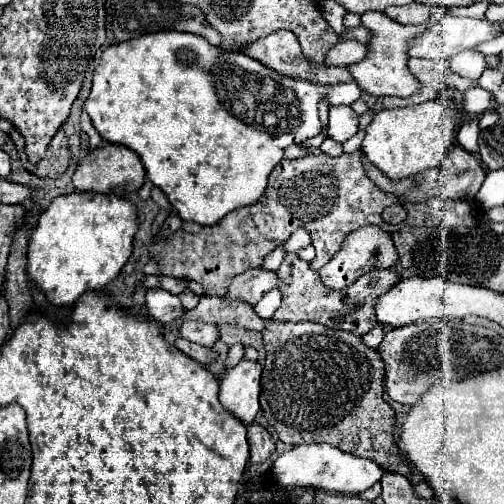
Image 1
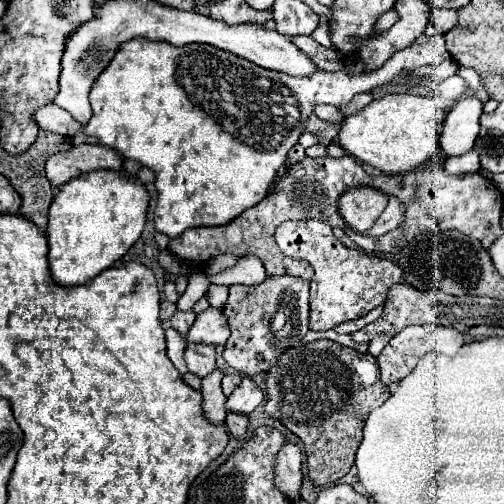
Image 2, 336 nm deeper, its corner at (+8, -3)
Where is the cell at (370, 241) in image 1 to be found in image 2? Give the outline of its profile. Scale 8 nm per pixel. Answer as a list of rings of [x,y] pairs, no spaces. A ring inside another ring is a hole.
[[[298,220],[298,222],[284,222],[276,228],[276,244],[284,254],[296,260],[306,260],[314,268],[314,278],[310,280],[310,328],[312,330],[328,330],[346,320],[356,320],[366,316],[372,308],[384,302],[388,288],[392,284],[402,282],[402,272],[396,264],[386,258],[366,254],[362,250],[346,248],[340,240],[334,238],[332,228],[320,220]]]

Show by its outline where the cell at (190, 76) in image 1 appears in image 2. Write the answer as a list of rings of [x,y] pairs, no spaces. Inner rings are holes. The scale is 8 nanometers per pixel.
[[[422,34],[418,40],[414,40],[414,44],[410,44],[410,46],[406,46],[404,50],[398,50],[398,52],[394,52],[394,56],[382,66],[382,68],[378,68],[376,72],[370,72],[370,74],[348,74],[348,72],[324,72],[324,70],[320,70],[320,72],[316,72],[316,74],[312,74],[312,76],[308,76],[308,78],[294,78],[294,76],[288,76],[288,74],[282,74],[282,72],[274,72],[274,70],[266,70],[266,68],[260,68],[260,66],[256,66],[256,64],[252,64],[252,62],[248,62],[248,60],[244,60],[244,58],[238,58],[238,56],[234,56],[234,54],[230,54],[230,52],[226,52],[226,50],[218,50],[218,48],[214,48],[214,46],[206,46],[204,50],[198,50],[198,46],[194,46],[194,44],[186,44],[186,46],[172,46],[172,44],[168,44],[168,42],[152,42],[152,40],[148,40],[148,38],[134,38],[134,40],[128,40],[128,42],[124,42],[122,46],[120,46],[120,50],[116,52],[116,56],[110,60],[110,64],[106,66],[106,70],[96,78],[96,82],[92,84],[92,90],[90,90],[90,104],[92,104],[92,110],[94,110],[94,114],[92,114],[92,118],[90,118],[90,122],[82,128],[82,132],[86,134],[86,136],[92,136],[92,138],[98,138],[98,144],[102,144],[102,146],[108,146],[108,148],[114,148],[114,150],[118,150],[124,158],[130,158],[130,160],[136,160],[136,162],[140,162],[142,166],[146,166],[146,168],[150,168],[150,170],[154,170],[155,174],[155,187],[158,192],[158,198],[156,200],[156,210],[154,210],[154,226],[156,226],[156,230],[158,232],[164,232],[166,236],[170,236],[170,238],[176,238],[176,236],[180,236],[186,228],[192,228],[192,226],[222,226],[222,224],[228,224],[230,220],[234,220],[240,212],[244,212],[246,208],[252,208],[254,204],[258,204],[262,198],[264,198],[264,194],[268,192],[268,188],[270,188],[270,184],[274,182],[274,178],[278,176],[278,170],[284,166],[284,162],[286,162],[286,156],[288,156],[288,152],[290,152],[290,148],[298,142],[298,138],[302,136],[302,132],[304,132],[304,128],[306,128],[306,124],[308,124],[308,118],[310,118],[310,114],[314,114],[314,108],[318,106],[318,104],[332,104],[332,106],[336,106],[336,108],[340,108],[340,106],[346,106],[346,104],[350,104],[350,100],[356,96],[356,94],[362,94],[362,92],[370,92],[372,88],[376,88],[376,86],[384,86],[384,84],[392,84],[400,74],[408,74],[408,72],[412,72],[412,70],[416,70],[416,68],[422,68],[422,66],[428,66],[428,64],[442,64],[444,60],[448,60],[450,58],[450,52],[448,52],[448,48],[446,48],[446,42],[444,42],[444,36],[442,34],[436,34],[436,36],[428,36],[428,34]],[[208,100],[234,100],[234,108],[236,108],[236,114],[234,114],[234,132],[240,132],[240,136],[234,136],[234,134],[230,134],[230,132],[226,132],[224,130],[224,126],[222,126],[222,122],[218,122],[212,114],[210,114],[210,110],[208,110],[208,106],[204,106]]]

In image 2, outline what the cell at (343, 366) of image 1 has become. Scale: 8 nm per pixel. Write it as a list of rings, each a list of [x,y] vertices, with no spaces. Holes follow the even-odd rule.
[[[314,340],[310,344],[298,344],[294,348],[286,348],[276,364],[266,374],[266,400],[264,400],[264,414],[270,418],[276,418],[280,424],[284,424],[292,434],[296,434],[306,452],[306,464],[308,464],[308,476],[314,482],[314,486],[328,486],[336,484],[354,464],[356,450],[362,442],[362,428],[366,416],[384,404],[390,396],[388,388],[380,384],[380,374],[376,362],[360,354],[352,348],[340,346],[332,340]]]

